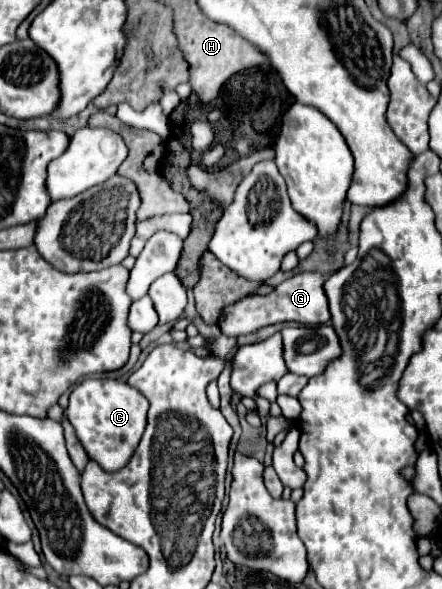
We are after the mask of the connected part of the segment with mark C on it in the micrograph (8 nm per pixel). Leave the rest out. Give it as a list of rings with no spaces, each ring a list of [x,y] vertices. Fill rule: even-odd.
[[[90,378],[76,386],[70,394],[70,406],[66,410],[66,416],[74,426],[88,456],[96,460],[104,470],[112,472],[126,466],[132,452],[136,450],[146,428],[146,412],[148,400],[130,384],[112,378]]]

